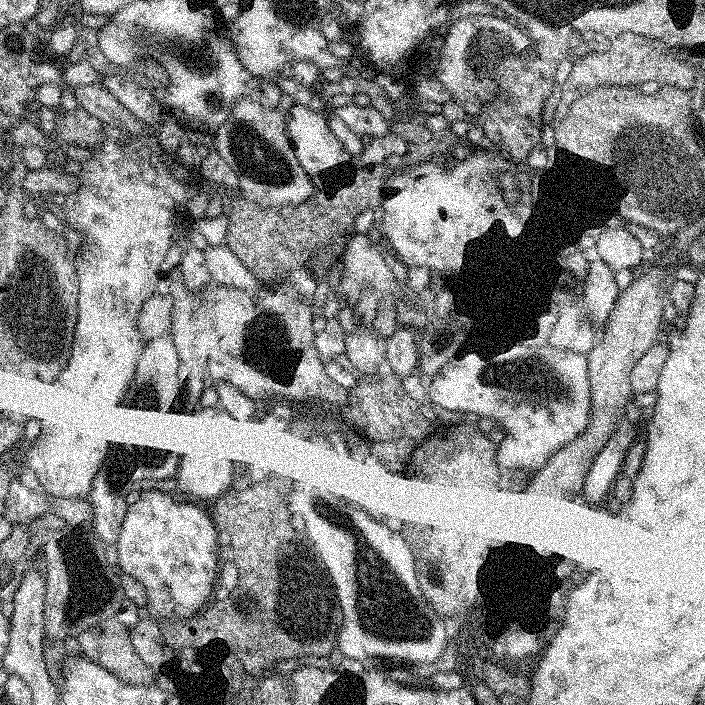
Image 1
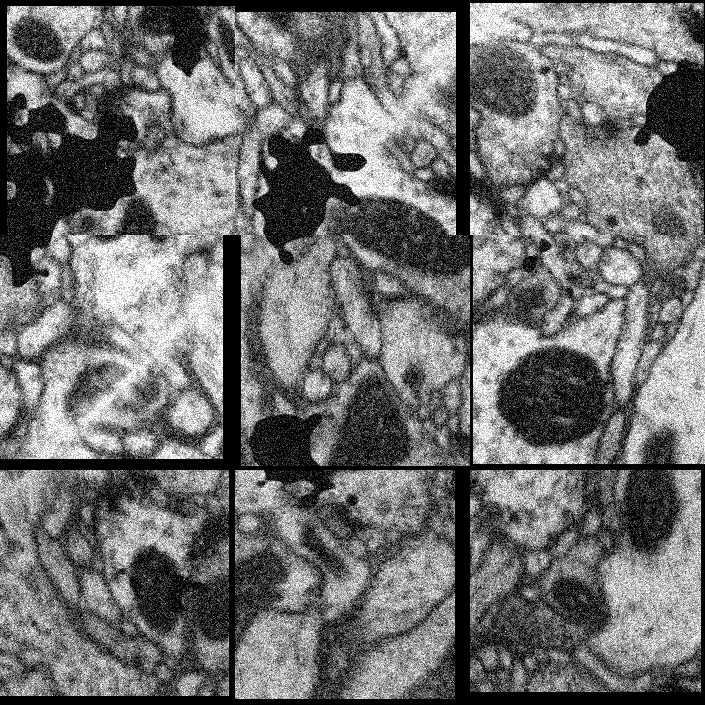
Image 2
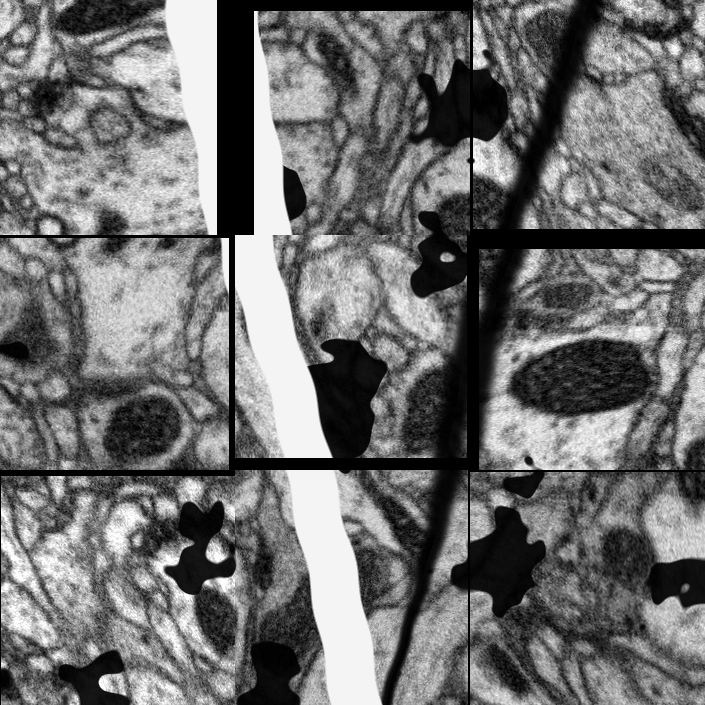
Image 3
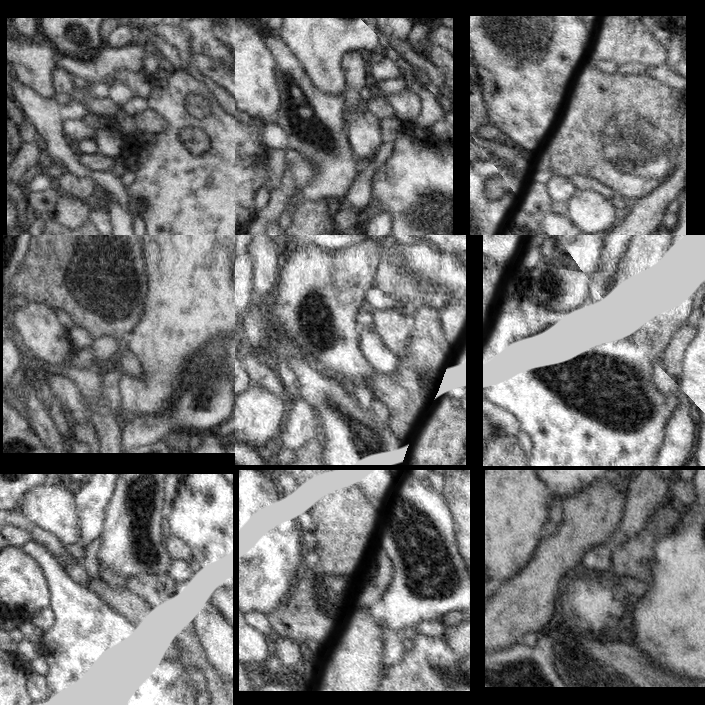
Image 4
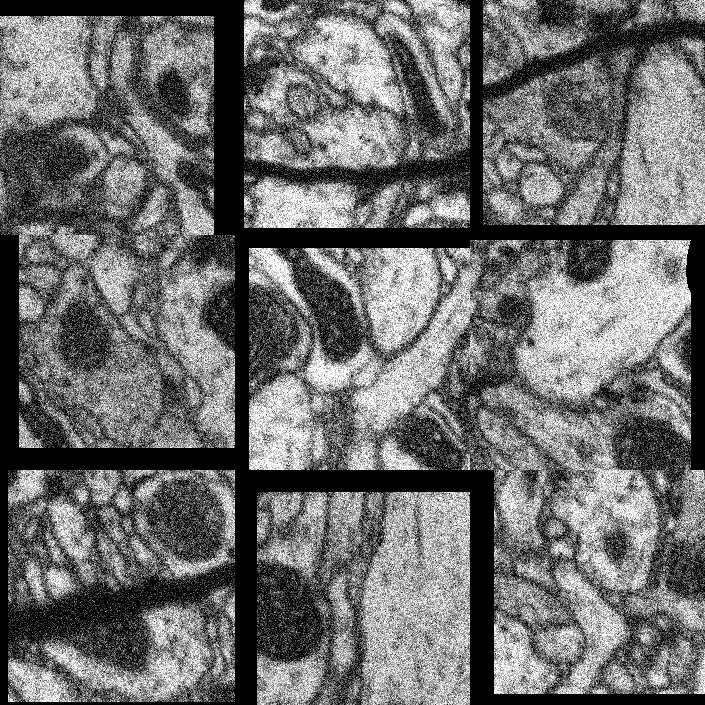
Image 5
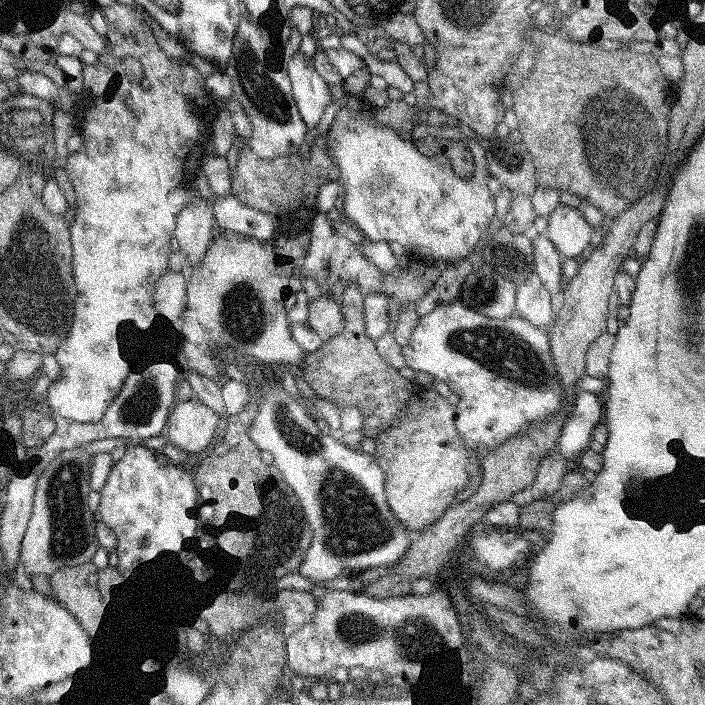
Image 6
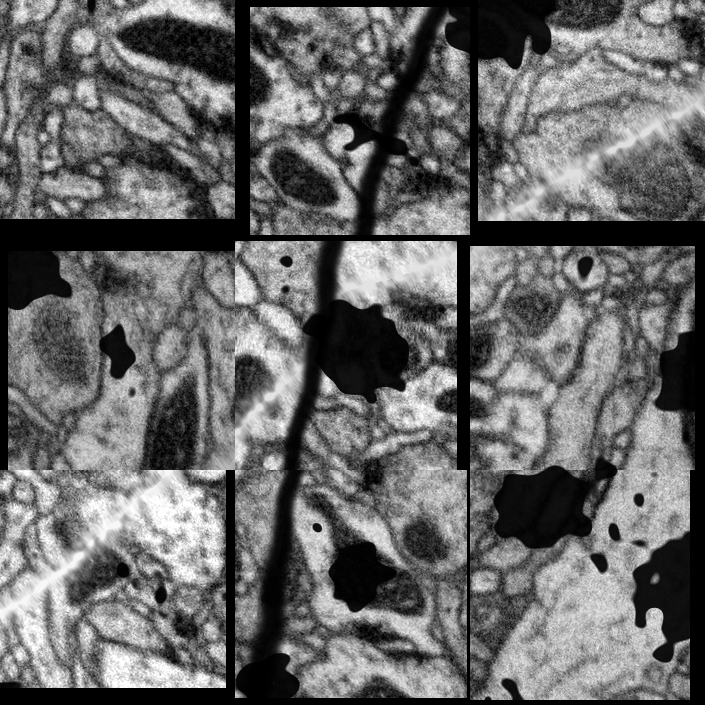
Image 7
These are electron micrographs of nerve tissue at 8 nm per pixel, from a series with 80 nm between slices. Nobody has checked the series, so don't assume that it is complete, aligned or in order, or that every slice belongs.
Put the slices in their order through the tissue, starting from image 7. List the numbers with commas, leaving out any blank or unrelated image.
7, 1, 6, 4, 5, 3, 2

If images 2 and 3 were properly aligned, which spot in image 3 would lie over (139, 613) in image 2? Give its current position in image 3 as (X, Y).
(206, 649)

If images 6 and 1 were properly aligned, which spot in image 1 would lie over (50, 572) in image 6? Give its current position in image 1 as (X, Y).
(76, 625)

